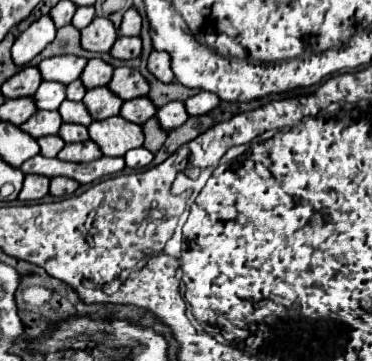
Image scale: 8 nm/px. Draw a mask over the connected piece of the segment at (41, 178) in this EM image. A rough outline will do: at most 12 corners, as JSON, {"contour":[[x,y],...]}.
{"contour":[[27,175],[21,201],[35,201],[49,193],[45,175]]}

